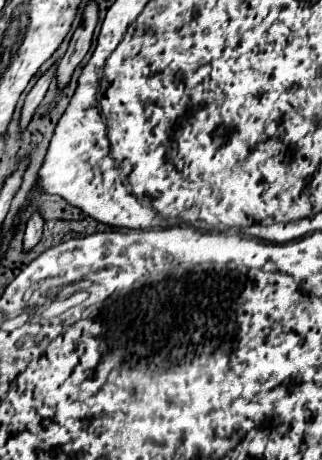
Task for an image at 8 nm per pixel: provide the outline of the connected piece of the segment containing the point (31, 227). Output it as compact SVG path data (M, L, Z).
M32 215L30 221L26 223L26 233L24 233L24 251L32 251L40 239L42 239L42 225L44 221L40 219L40 215Z

